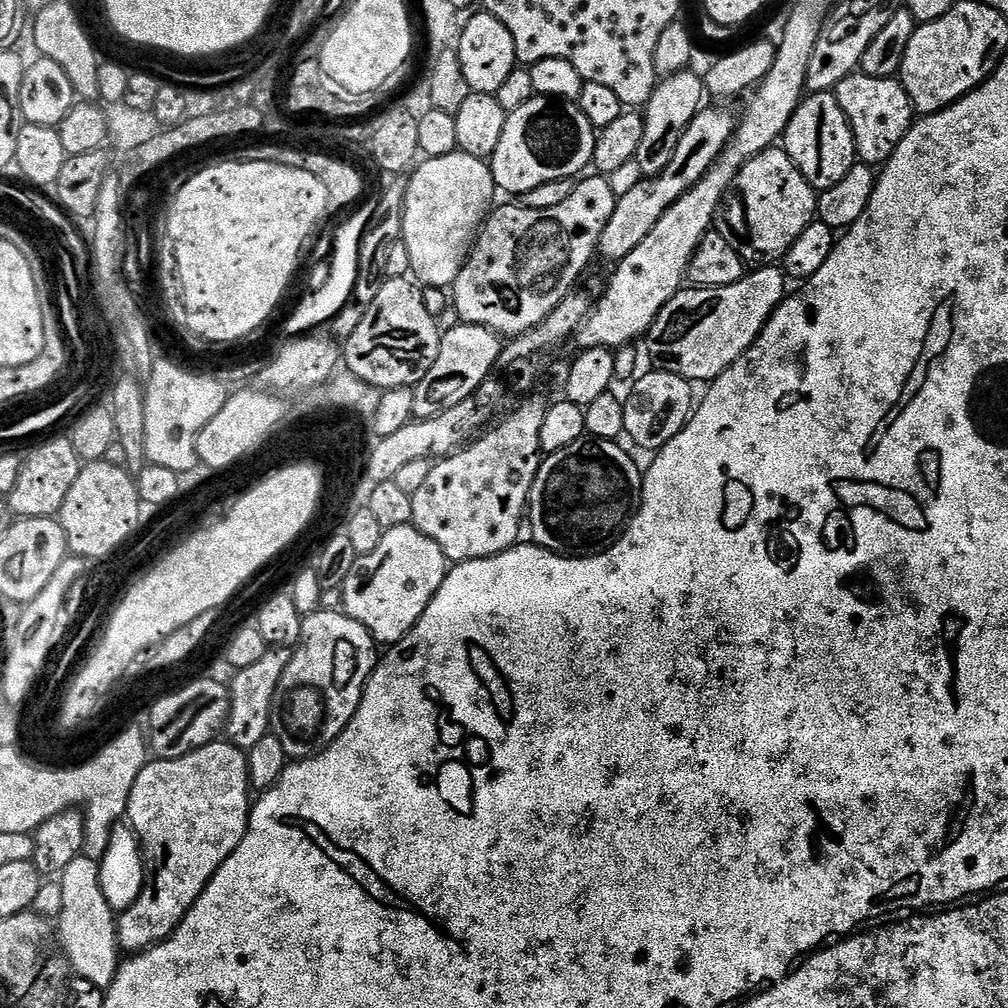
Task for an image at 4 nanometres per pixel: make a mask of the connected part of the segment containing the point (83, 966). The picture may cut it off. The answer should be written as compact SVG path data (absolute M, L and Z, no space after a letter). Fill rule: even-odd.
M86 854L74 858L74 862L70 862L70 866L66 866L66 870L59 873L58 883L62 886L62 910L58 917L60 925L55 925L54 932L58 937L58 946L60 942L59 951L69 960L73 973L79 979L90 982L101 990L106 990L114 982L116 970L122 963L122 949L116 935L118 916L100 889L99 874L100 861L90 858Z

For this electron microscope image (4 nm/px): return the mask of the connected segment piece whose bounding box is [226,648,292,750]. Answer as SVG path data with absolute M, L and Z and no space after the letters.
M274 648L265 652L254 666L246 666L235 673L230 680L230 714L226 725L226 736L236 748L249 750L257 746L262 738L270 733L272 727L272 703L278 690L278 682L282 682L282 674L290 662L292 652L286 648Z

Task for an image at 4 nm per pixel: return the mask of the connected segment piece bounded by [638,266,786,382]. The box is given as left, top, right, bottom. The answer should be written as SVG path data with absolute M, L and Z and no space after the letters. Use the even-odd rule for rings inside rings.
M760 266L749 271L738 282L721 288L688 286L675 292L662 306L662 310L639 341L639 351L648 355L647 367L652 370L669 371L670 374L680 375L689 382L717 380L752 345L764 328L764 323L771 318L780 301L785 299L784 282L786 276L779 267Z

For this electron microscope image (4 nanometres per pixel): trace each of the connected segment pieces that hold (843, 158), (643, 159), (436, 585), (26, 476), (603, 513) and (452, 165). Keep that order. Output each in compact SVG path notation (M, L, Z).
M831 91L813 92L801 99L784 131L782 147L813 190L823 190L842 182L858 160L852 128Z
M685 70L673 76L661 79L647 104L642 108L642 127L640 130L640 141L636 151L635 163L640 167L640 175L644 178L657 176L665 166L667 166L672 152L676 149L680 141L680 135L684 133L686 126L690 123L696 113L700 111L706 100L706 89L703 79L699 75L695 76L692 70Z
M411 524L389 528L385 531L382 542L378 542L378 546L374 546L374 550L370 554L356 557L354 566L342 585L344 594L342 610L350 618L362 622L362 626L366 626L366 630L377 645L396 644L416 625L418 618L422 618L426 606L434 598L434 594L442 586L444 579L447 578L449 567L450 562L442 554L438 542L426 538L426 534L422 534Z
M57 438L31 449L22 459L14 490L6 495L9 513L22 520L59 517L62 502L66 502L66 494L70 494L70 486L74 486L81 467L80 455L74 450L71 439Z
M581 438L578 442L574 442L570 446L566 446L557 452L549 452L540 461L540 468L536 472L534 482L530 486L530 494L528 495L528 507L526 509L526 528L532 531L531 539L540 547L546 549L547 552L559 552L561 554L576 554L581 548L581 553L595 554L608 547L614 539L614 534L619 533L625 527L626 521L629 519L630 513L634 508L634 485L638 480L638 472L636 476L636 464L628 457L629 453L622 449L614 440L594 440L591 438Z
M457 150L445 156L425 159L423 162L417 163L414 171L407 177L408 189L405 192L401 237L409 252L411 275L421 285L447 289L462 270L478 235L478 229L493 211L492 199L498 196L498 189L492 177L491 167L485 161L465 152Z

